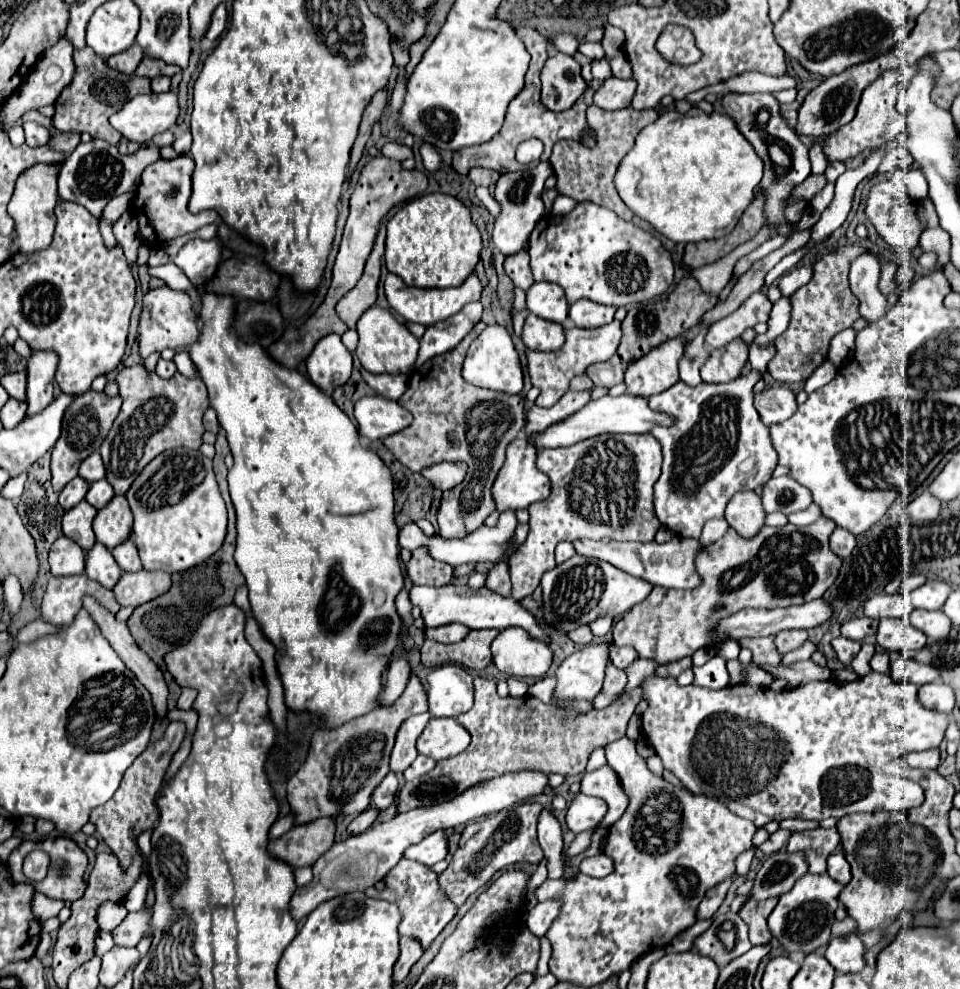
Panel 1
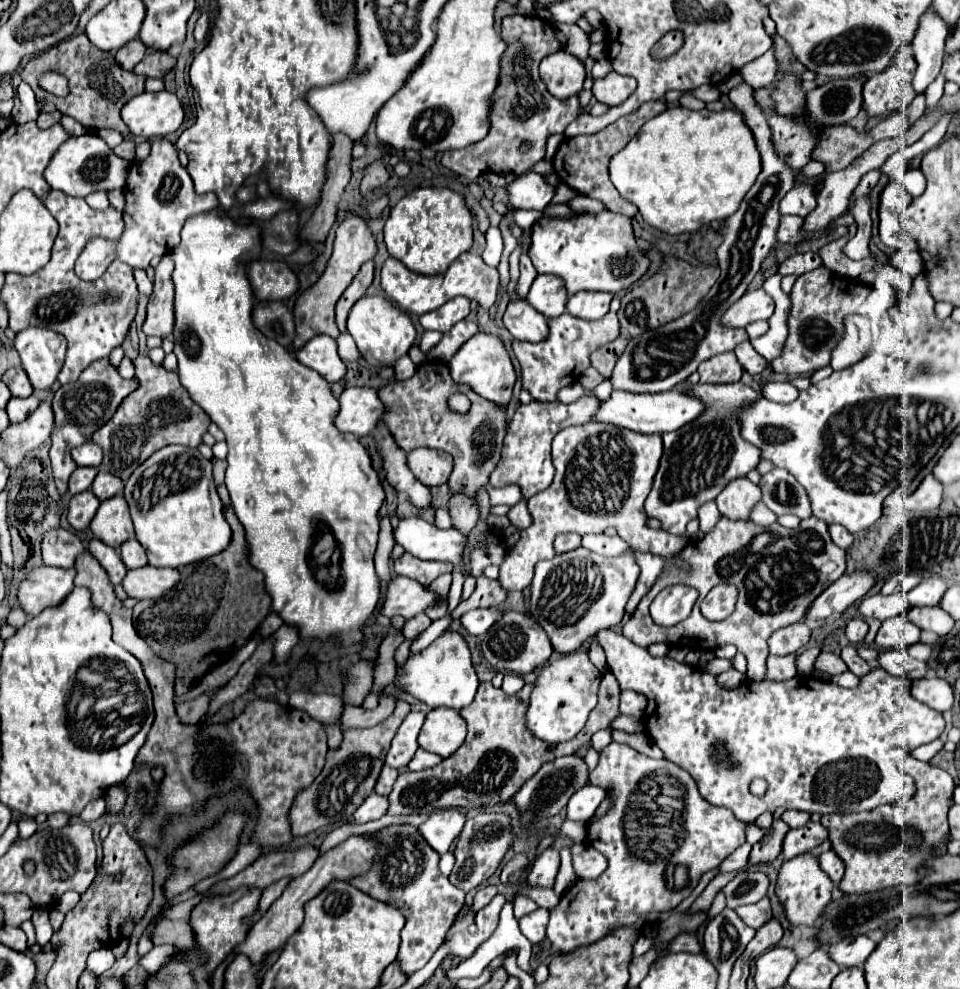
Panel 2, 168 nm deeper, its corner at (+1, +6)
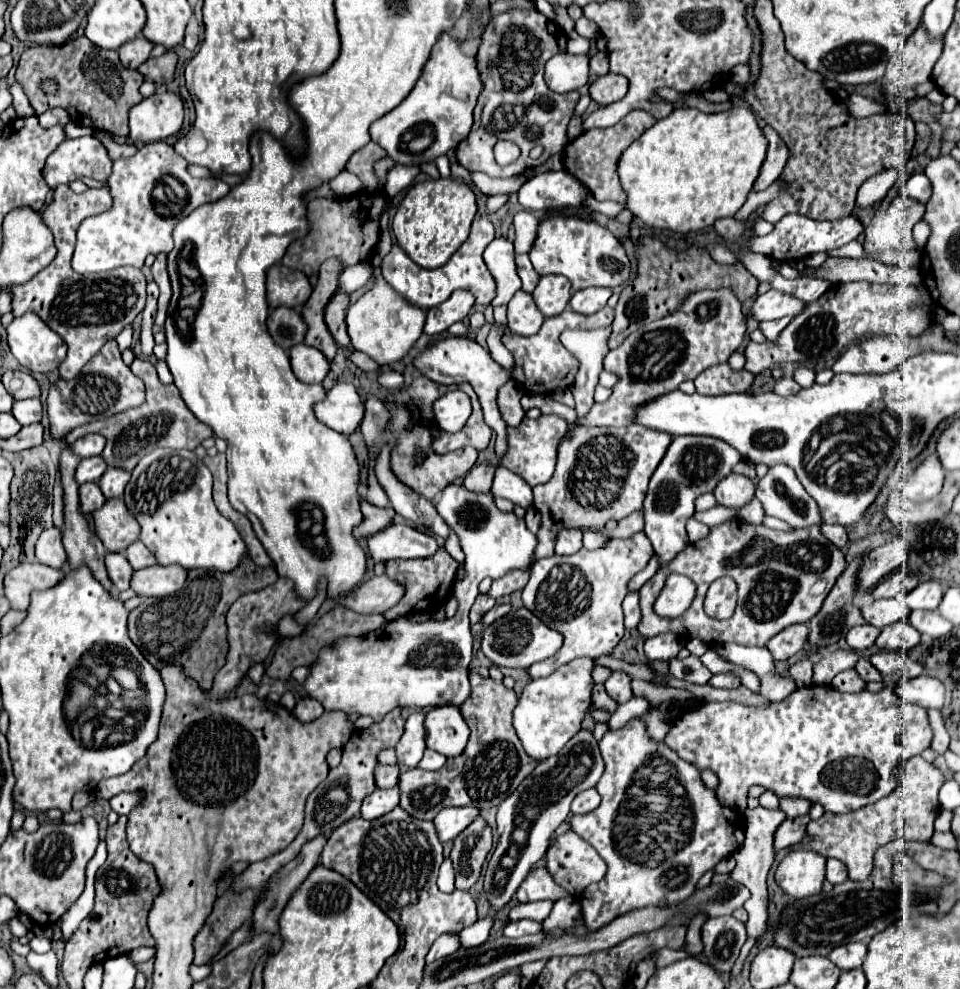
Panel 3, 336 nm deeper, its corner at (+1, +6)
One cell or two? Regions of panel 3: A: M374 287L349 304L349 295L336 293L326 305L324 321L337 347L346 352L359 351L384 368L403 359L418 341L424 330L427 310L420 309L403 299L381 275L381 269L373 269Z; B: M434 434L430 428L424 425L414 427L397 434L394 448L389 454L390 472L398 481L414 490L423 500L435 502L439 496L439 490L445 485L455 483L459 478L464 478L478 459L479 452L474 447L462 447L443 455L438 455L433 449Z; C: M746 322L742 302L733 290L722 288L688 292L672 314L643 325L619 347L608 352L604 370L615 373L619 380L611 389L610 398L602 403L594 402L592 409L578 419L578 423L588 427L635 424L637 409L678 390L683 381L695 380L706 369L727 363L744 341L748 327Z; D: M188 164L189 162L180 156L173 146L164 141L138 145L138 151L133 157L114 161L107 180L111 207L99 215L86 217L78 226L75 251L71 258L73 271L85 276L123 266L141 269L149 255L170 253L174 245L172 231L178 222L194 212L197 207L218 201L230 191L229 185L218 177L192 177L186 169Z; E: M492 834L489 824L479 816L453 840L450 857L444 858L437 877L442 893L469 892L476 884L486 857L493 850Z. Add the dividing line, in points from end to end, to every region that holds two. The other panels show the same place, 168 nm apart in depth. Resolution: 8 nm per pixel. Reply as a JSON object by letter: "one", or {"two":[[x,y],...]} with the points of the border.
{"A":{"two":[[349,304],[344,319],[346,332],[355,350]]},"B":"one","C":"one","D":"one","E":{"two":[[449,857],[454,872],[455,889]]}}

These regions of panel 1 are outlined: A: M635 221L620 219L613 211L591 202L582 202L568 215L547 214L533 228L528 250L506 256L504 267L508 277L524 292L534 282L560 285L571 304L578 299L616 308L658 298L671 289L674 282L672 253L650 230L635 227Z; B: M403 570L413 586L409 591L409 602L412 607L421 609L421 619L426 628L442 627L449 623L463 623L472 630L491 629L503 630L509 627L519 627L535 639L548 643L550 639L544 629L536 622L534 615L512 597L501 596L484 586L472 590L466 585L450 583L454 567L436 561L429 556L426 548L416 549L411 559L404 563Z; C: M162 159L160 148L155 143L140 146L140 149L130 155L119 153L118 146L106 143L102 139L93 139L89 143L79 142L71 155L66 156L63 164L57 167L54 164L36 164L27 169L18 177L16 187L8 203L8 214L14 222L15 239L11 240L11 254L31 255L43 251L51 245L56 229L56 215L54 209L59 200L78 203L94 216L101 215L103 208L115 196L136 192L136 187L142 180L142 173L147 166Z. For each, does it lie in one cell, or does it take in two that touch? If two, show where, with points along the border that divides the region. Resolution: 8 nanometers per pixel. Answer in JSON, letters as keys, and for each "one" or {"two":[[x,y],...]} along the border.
{"A":{"two":[[528,250],[529,265],[534,281]]},"B":{"two":[[450,583],[441,586],[413,584]]},"C":{"two":[[59,167],[56,174],[56,192],[59,199]]}}

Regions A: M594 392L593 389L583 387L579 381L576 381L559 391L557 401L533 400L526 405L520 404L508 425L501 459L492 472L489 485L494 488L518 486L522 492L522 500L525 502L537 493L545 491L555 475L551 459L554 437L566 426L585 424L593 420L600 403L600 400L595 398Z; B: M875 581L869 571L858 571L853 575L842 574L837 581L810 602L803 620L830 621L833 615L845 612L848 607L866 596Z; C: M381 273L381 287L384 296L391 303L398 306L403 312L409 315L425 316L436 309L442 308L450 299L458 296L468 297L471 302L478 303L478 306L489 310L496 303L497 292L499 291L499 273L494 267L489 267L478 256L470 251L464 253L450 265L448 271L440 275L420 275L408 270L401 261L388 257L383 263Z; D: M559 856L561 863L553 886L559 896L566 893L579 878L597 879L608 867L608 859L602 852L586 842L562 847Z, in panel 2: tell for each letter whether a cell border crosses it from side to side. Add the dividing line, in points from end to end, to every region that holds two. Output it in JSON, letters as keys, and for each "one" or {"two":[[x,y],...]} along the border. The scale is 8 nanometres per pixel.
{"A":{"two":[[594,397],[582,395],[571,402],[558,400]]},"B":"one","C":"one","D":{"two":[[573,845],[570,855],[573,871],[579,877]]}}

